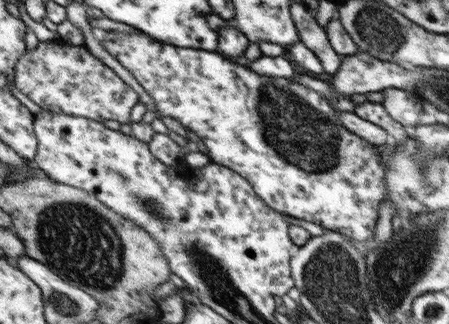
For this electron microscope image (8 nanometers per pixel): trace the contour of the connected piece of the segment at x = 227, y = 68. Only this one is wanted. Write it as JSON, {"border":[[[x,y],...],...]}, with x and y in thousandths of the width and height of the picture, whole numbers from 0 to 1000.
{"border":[[[258,93],[214,96],[216,114],[220,114],[223,133],[252,176],[287,222],[296,238],[321,269],[323,281],[341,306],[350,343],[354,352],[372,361],[385,361],[394,367],[399,380],[405,380],[414,398],[423,398],[430,410],[437,410],[457,454],[461,454],[463,485],[474,503],[508,515],[519,528],[526,528],[532,540],[539,540],[570,590],[570,599],[597,630],[601,642],[608,642],[621,657],[657,670],[661,676],[679,676],[679,682],[693,682],[726,701],[737,713],[755,716],[759,725],[782,738],[786,747],[817,744],[833,731],[835,694],[840,694],[840,676],[844,657],[840,654],[849,627],[860,614],[860,565],[857,565],[857,525],[846,497],[851,488],[849,463],[844,451],[835,451],[822,441],[815,429],[773,404],[759,380],[755,380],[753,340],[733,324],[724,312],[724,299],[715,299],[710,287],[679,287],[679,275],[664,256],[648,256],[648,244],[635,244],[635,238],[581,238],[572,225],[563,225],[559,213],[541,207],[541,201],[528,201],[528,194],[514,194],[506,188],[497,170],[483,170],[486,157],[437,154],[412,145],[390,145],[374,133],[356,130],[354,123],[341,123],[323,105],[301,102],[269,102]]]}

